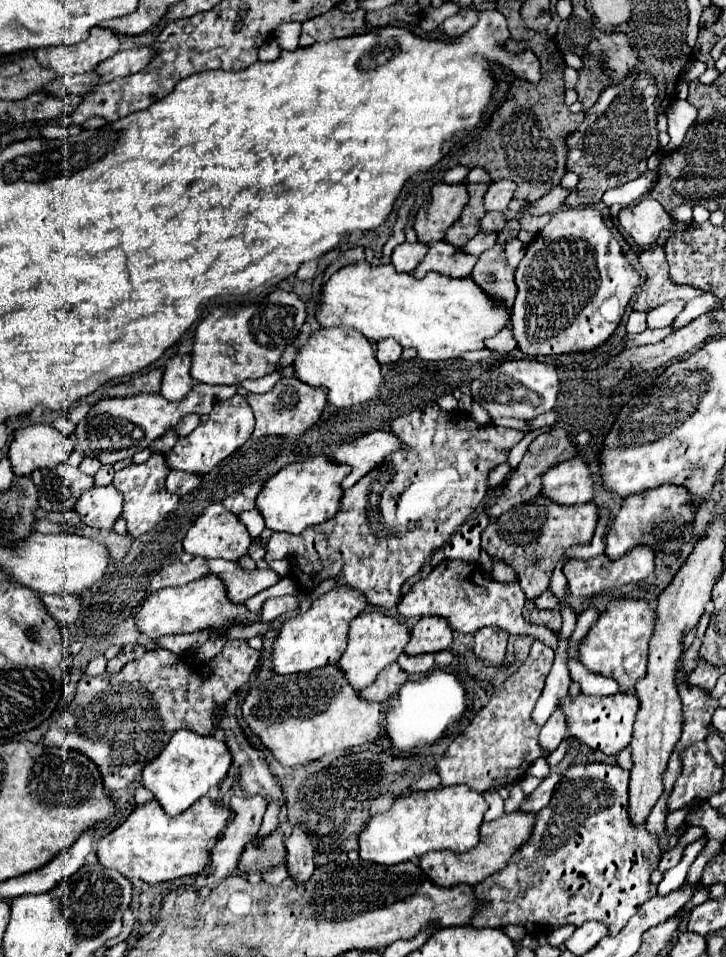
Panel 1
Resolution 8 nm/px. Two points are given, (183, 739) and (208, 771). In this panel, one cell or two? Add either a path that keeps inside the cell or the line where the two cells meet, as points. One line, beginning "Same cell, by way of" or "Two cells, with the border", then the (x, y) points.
Same cell, by way of (198, 757)

